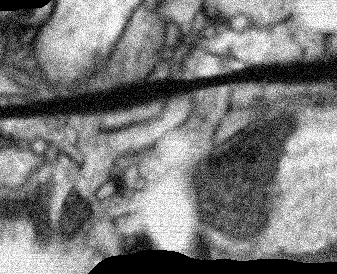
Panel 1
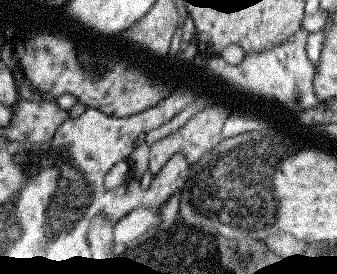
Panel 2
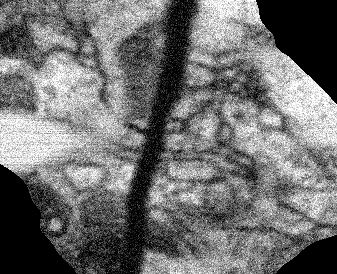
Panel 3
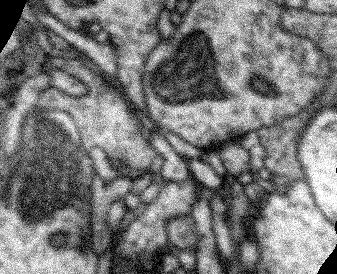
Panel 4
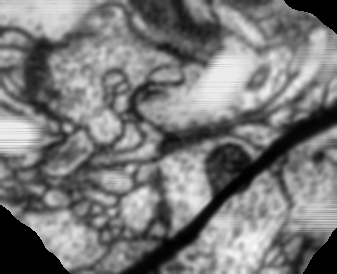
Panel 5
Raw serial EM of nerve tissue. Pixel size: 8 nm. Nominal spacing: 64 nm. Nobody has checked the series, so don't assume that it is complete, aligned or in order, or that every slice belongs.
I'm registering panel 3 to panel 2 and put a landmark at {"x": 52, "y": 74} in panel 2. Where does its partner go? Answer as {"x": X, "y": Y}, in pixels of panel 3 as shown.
{"x": 105, "y": 21}

